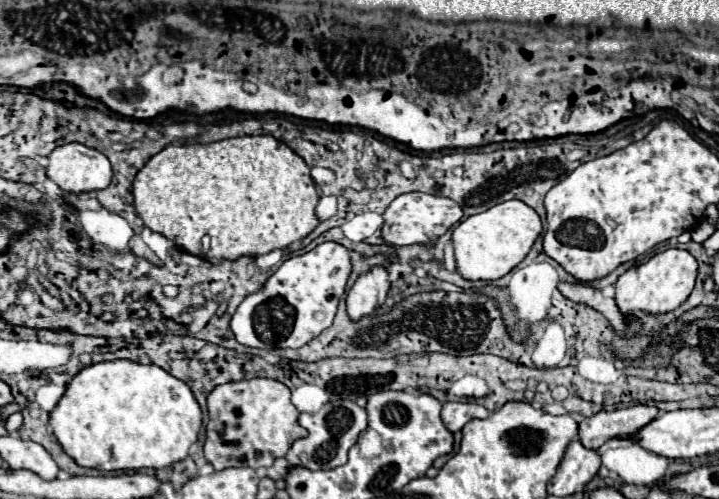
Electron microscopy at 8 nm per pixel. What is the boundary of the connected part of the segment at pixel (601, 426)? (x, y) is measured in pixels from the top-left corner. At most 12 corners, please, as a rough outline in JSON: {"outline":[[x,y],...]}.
{"outline":[[655,407],[599,411],[579,421],[579,441],[599,449],[653,421]]}

